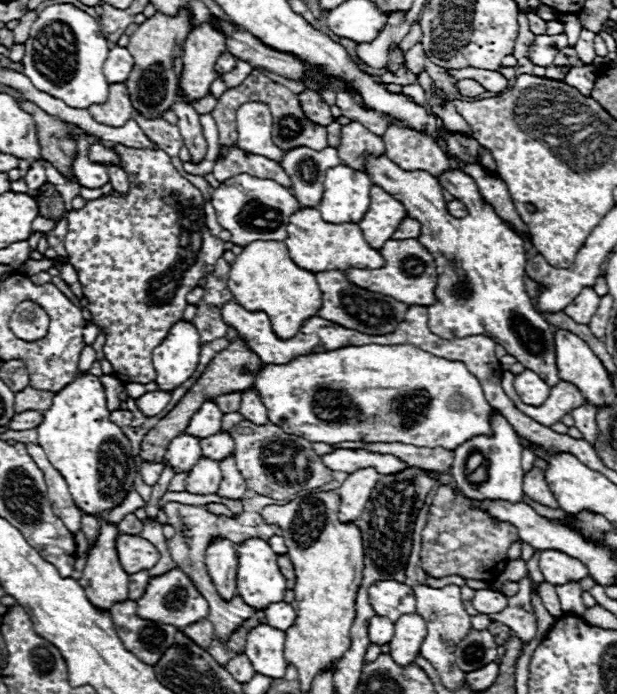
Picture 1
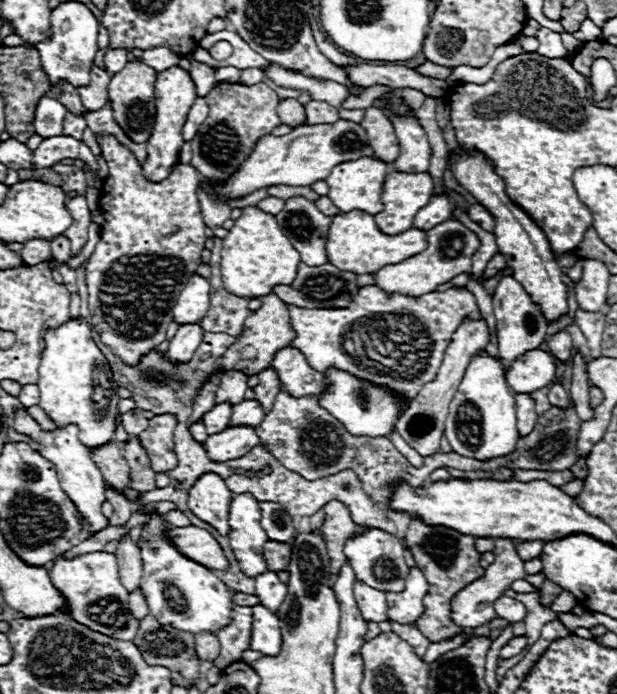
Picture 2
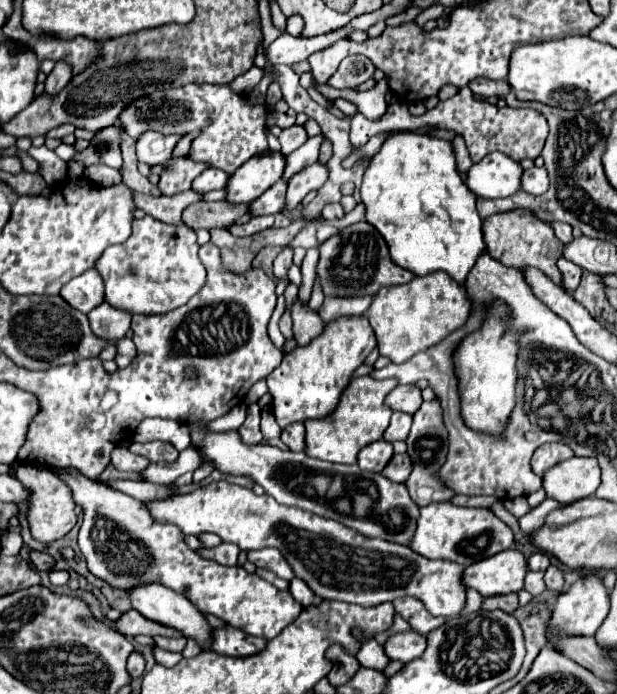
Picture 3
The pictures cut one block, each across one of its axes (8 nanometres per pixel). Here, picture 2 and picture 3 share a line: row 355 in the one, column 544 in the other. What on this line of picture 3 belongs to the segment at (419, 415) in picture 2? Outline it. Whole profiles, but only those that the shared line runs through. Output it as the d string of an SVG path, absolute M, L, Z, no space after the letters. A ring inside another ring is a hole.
M544 444L534 452L532 470L534 470L534 474L538 474L542 478L546 470L550 470L558 462L564 462L572 456L574 456L574 452L566 444Z

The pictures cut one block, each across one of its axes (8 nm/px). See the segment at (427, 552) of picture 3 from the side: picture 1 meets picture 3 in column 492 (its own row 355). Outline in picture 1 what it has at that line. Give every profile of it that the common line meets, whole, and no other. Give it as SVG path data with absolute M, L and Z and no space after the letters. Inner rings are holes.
M366 156L366 172L382 190L404 204L406 214L421 224L418 242L430 250L438 266L438 304L428 308L428 324L436 336L446 340L484 334L496 338L508 354L536 372L546 384L558 384L558 368L554 354L554 330L536 314L524 286L526 250L524 240L512 232L488 206L472 176L456 170L446 170L438 176L444 190L452 192L468 206L468 215L454 218L448 214L446 200L438 180L424 170L402 170L388 156Z

